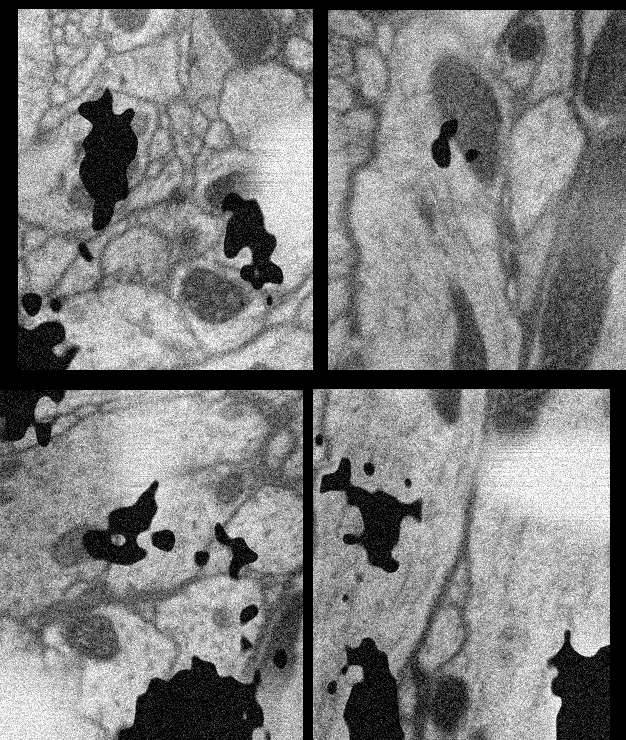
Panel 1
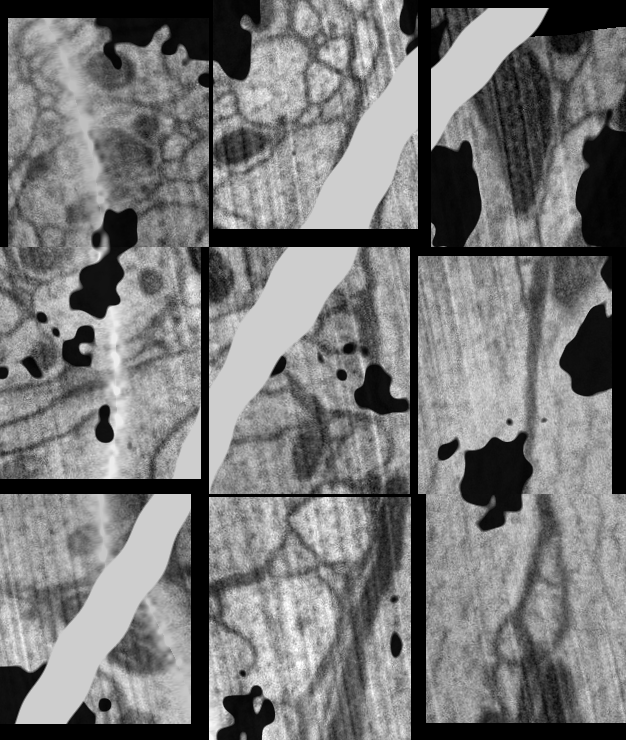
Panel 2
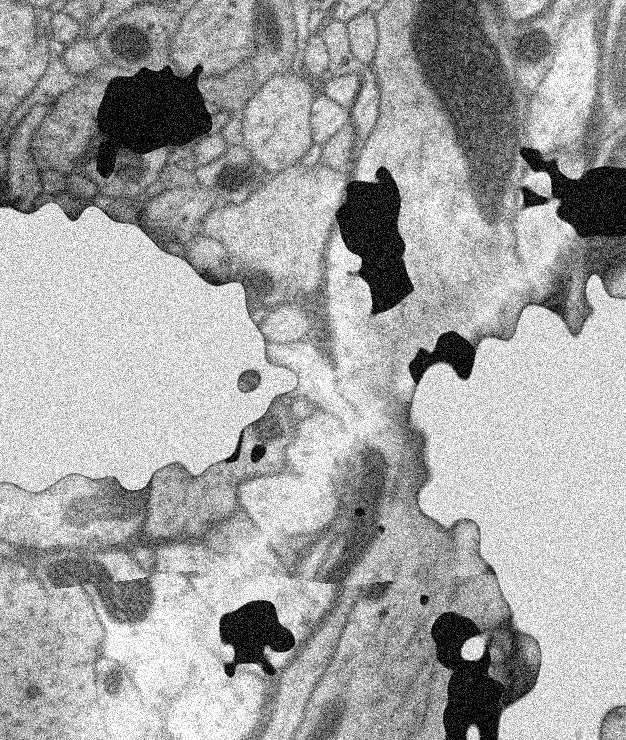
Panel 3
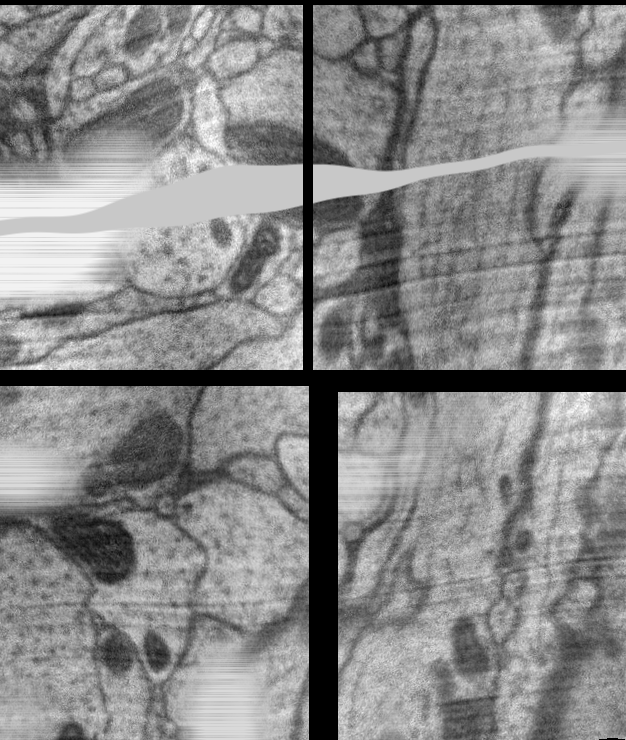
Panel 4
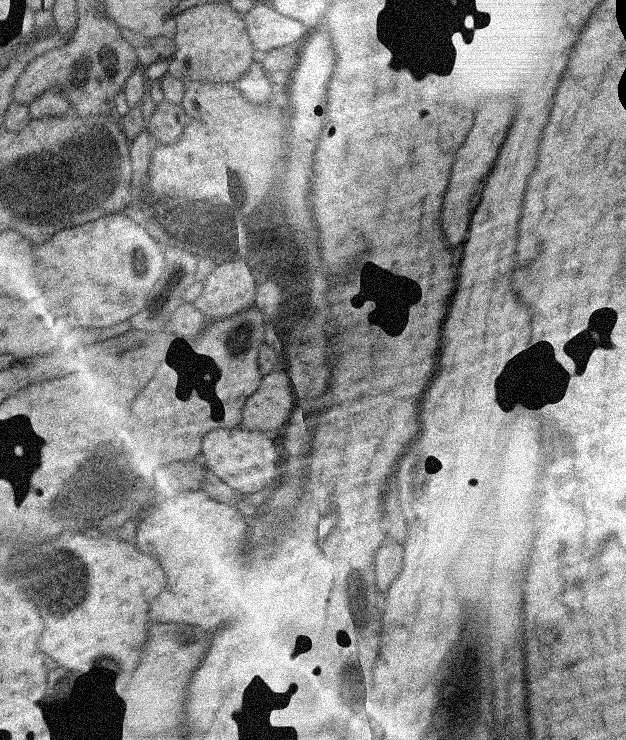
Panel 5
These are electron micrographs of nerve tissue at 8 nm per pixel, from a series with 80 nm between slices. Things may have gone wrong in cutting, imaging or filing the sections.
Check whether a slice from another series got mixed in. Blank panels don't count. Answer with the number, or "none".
none

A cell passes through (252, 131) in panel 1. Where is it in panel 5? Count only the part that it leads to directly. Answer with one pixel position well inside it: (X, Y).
(210, 42)

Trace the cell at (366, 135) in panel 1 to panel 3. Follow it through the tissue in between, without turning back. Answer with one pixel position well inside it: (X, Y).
(341, 148)

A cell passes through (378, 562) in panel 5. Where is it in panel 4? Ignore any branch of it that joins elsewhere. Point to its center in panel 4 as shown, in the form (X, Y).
(503, 617)

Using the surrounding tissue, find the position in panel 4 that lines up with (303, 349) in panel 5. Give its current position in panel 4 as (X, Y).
(420, 402)

